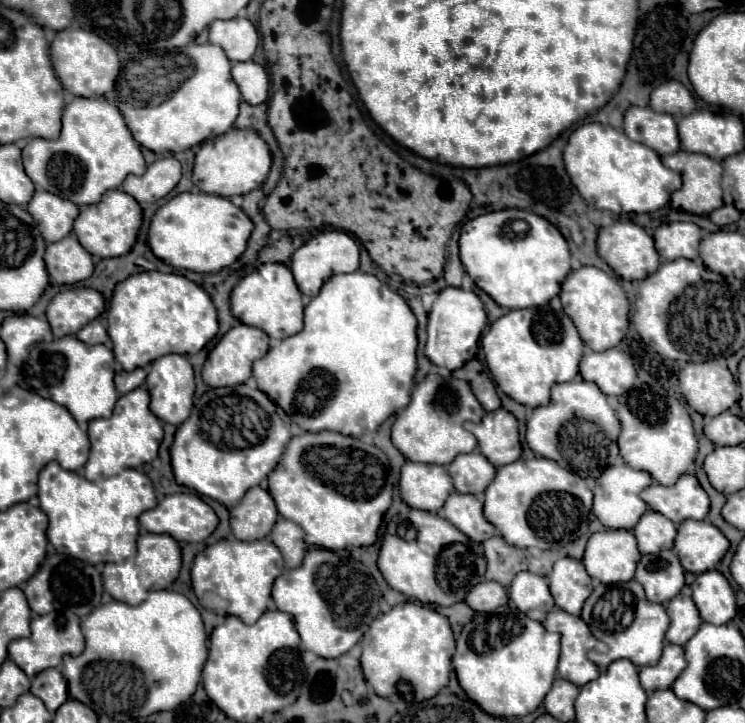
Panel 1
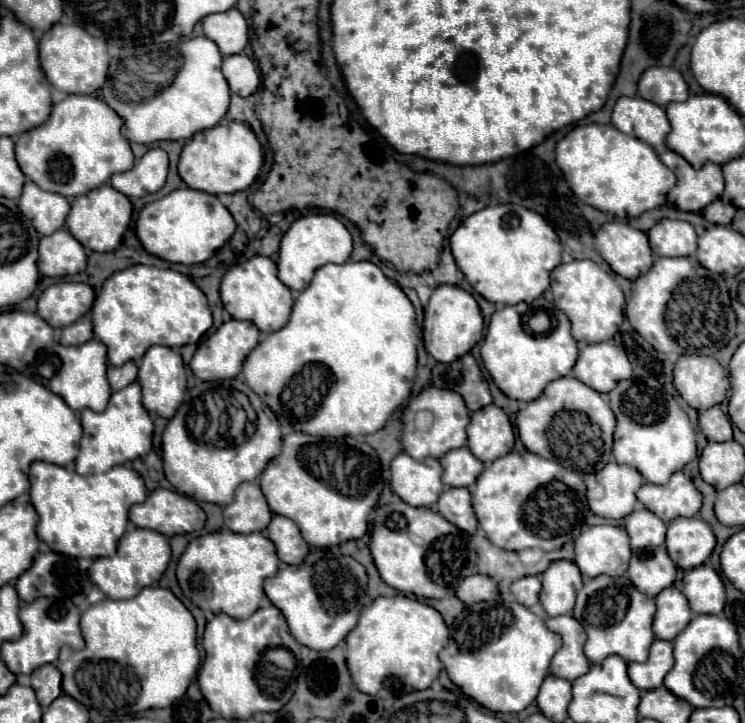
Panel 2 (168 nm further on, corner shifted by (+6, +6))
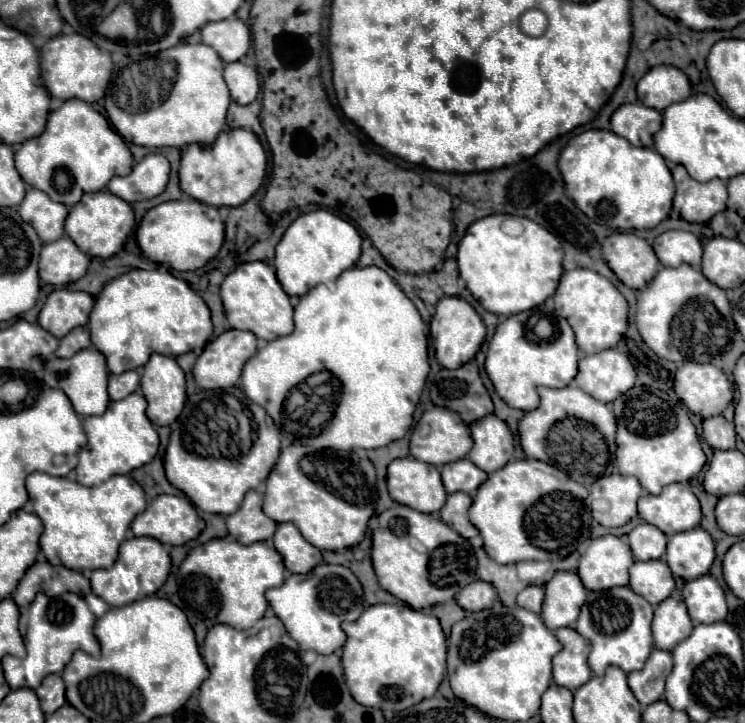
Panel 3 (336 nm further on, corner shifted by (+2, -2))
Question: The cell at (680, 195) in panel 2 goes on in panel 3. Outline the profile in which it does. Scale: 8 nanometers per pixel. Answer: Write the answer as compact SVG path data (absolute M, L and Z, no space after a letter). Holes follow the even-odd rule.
M674 166L672 176L676 182L676 210L686 222L708 224L714 214L726 210L726 184L722 180L698 182L692 180L684 166Z

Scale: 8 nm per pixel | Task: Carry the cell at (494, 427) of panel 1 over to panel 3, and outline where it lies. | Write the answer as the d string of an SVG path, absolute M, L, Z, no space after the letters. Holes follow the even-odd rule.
M494 414L484 416L484 420L476 420L470 424L470 436L472 436L472 450L468 458L484 472L496 472L496 468L502 468L512 460L514 456L514 438L500 418Z

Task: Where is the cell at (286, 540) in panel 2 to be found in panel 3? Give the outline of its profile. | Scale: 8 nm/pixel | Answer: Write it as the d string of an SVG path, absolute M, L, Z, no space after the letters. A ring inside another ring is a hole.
M278 524L274 534L274 548L284 556L284 566L290 572L304 574L322 562L322 552L308 544L294 524Z

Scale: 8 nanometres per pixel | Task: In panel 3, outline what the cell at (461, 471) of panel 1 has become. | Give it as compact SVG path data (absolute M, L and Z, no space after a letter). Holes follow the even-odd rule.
M468 458L450 462L442 468L442 482L448 494L452 492L466 492L466 494L474 494L476 488L488 478L488 474L480 468L476 468L476 464L472 464Z

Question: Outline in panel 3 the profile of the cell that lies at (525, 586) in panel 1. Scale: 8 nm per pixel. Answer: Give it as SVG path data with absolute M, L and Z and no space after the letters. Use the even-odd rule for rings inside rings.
M528 586L518 594L518 606L528 608L530 612L536 612L536 614L540 614L542 600L544 600L544 588L542 586Z

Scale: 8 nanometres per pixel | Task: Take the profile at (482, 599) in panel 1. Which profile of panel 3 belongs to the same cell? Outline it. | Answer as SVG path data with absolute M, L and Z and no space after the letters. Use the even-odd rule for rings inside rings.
M474 580L472 584L464 586L458 594L456 594L456 602L460 608L468 610L468 612L478 612L484 608L492 608L496 602L496 590L492 584L484 582L484 580Z

